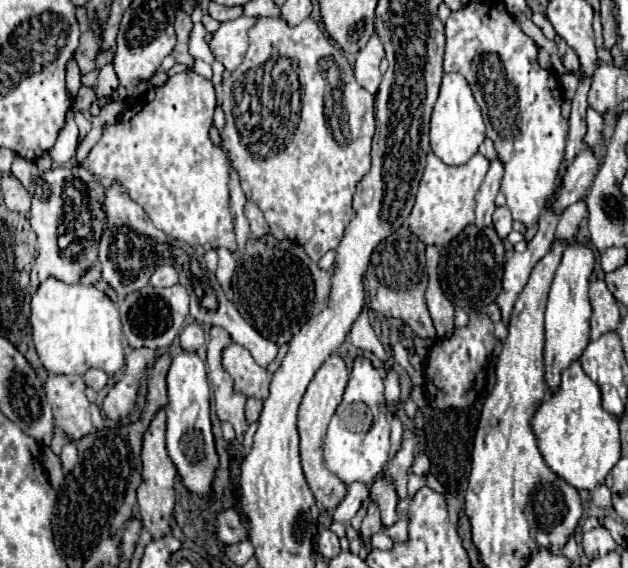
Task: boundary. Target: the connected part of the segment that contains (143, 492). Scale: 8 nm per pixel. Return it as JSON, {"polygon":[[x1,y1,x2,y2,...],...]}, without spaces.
{"polygon":[[162,408,154,414,150,428,144,432,144,442,142,442,144,472,142,472,142,484,138,486,138,510,142,516,142,524,154,538,162,538,170,530,170,518,174,512,176,468,174,468,172,460,168,458,166,446,164,446,164,432,166,432,166,414]]}

